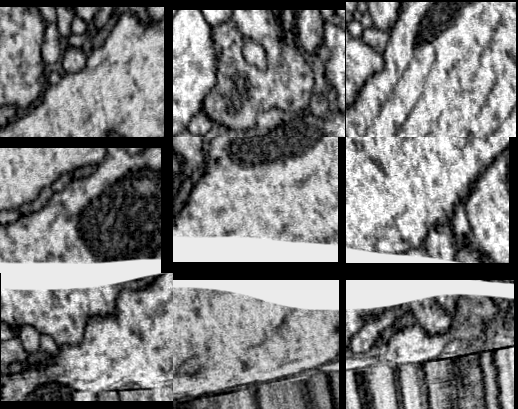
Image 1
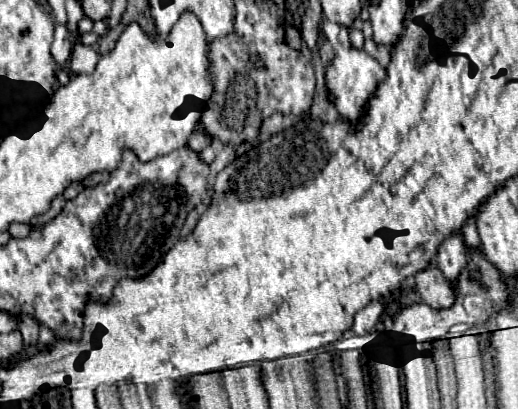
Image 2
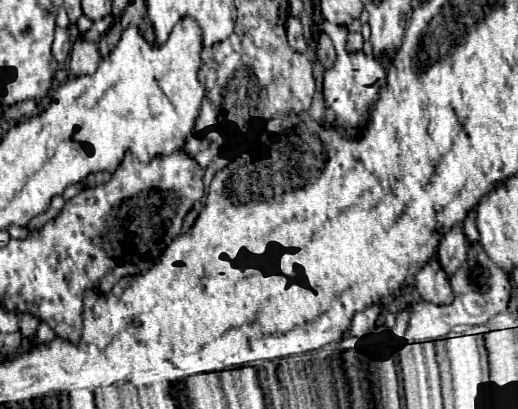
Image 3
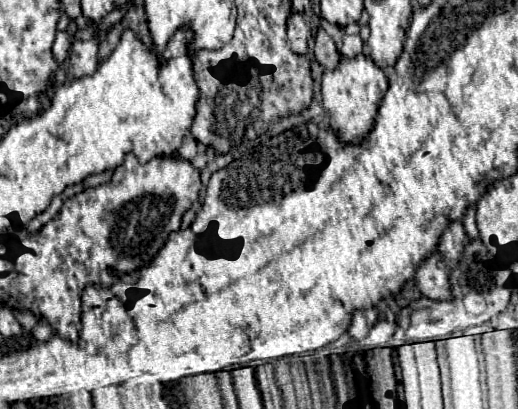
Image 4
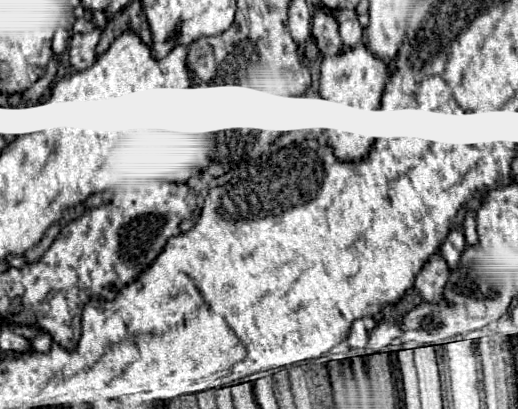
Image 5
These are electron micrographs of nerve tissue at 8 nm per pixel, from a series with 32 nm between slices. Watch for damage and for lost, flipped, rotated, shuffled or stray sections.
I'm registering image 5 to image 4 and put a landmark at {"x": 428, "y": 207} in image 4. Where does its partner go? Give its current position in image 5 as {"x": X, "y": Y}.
{"x": 428, "y": 219}

